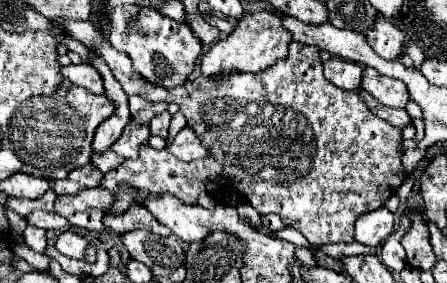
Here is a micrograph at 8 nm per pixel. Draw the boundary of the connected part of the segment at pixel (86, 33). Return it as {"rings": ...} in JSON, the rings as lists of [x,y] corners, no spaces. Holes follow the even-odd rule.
{"rings":[[[51,19],[53,27],[69,35],[71,39],[85,45],[89,51],[99,55],[109,69],[113,71],[115,79],[121,83],[127,95],[139,95],[147,101],[167,101],[177,103],[181,113],[187,117],[187,125],[195,129],[199,139],[211,147],[211,159],[203,161],[179,161],[169,151],[155,151],[147,143],[139,149],[139,157],[125,159],[115,171],[109,171],[101,181],[101,187],[111,191],[115,199],[115,207],[109,213],[123,213],[131,203],[143,203],[147,195],[163,195],[171,193],[179,197],[187,205],[195,205],[201,191],[235,191],[241,199],[253,205],[259,213],[277,213],[281,215],[285,225],[301,231],[303,237],[309,241],[311,247],[319,249],[321,245],[331,243],[351,243],[353,241],[353,223],[359,215],[375,211],[385,205],[385,201],[395,195],[395,191],[407,181],[409,171],[403,167],[403,135],[399,127],[389,125],[387,121],[371,115],[367,105],[355,91],[343,91],[333,83],[327,83],[321,69],[319,49],[315,45],[305,43],[291,43],[289,55],[279,59],[271,69],[263,73],[237,73],[219,83],[211,83],[209,77],[199,77],[195,81],[185,81],[177,87],[161,87],[149,83],[137,71],[133,71],[131,57],[127,53],[117,51],[111,43],[107,33],[91,23],[91,21],[73,21],[73,19]],[[127,181],[135,187],[135,193],[127,195],[119,191],[119,183]]]}

